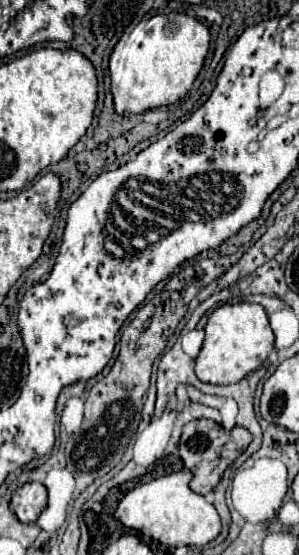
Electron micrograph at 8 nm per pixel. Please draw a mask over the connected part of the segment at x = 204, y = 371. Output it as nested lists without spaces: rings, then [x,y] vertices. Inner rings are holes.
[[[237,303],[217,307],[205,325],[205,341],[197,357],[195,373],[203,383],[231,385],[243,379],[247,373],[259,369],[267,355],[273,351],[275,335],[269,327],[267,313],[257,303]]]

